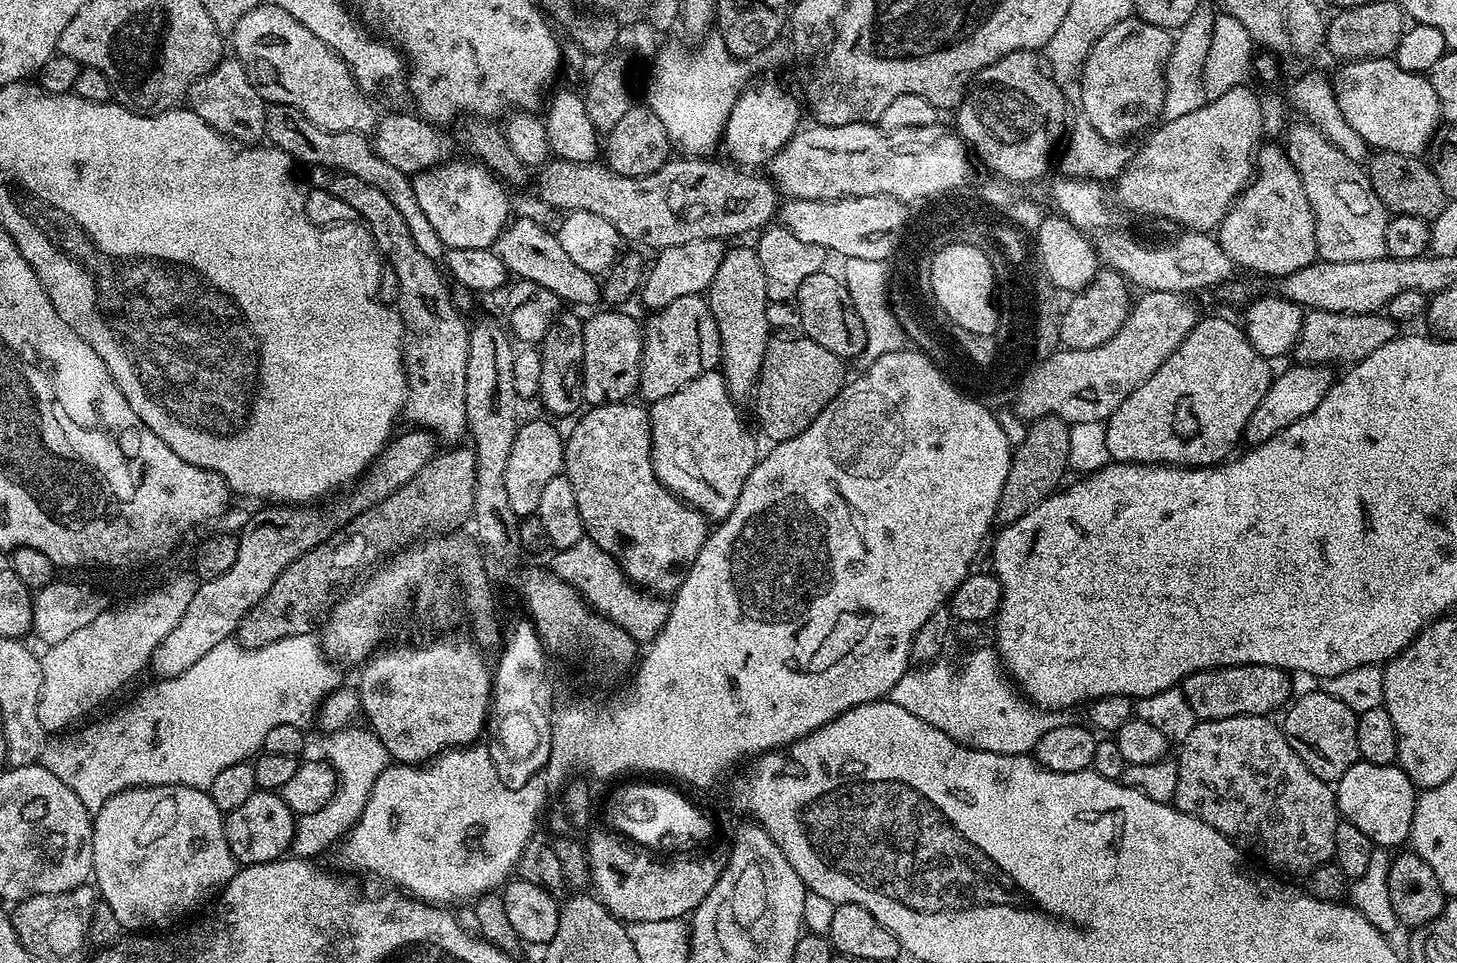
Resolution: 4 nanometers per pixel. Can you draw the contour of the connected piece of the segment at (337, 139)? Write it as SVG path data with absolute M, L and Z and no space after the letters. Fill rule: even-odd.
M273 104L266 114L266 130L264 131L267 143L274 148L280 148L291 156L293 161L304 164L313 164L316 168L336 168L337 173L347 174L374 186L374 190L382 190L386 198L402 214L402 222L406 222L410 230L410 238L414 238L414 246L426 254L426 258L440 262L445 259L446 246L442 238L438 238L438 230L428 219L422 206L418 206L418 198L414 198L412 181L402 170L390 166L388 162L382 162L376 153L372 151L369 141L359 132L327 132L314 122L310 122L298 110L294 110L285 104Z

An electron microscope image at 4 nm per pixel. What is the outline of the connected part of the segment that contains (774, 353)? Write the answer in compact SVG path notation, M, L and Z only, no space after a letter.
M773 335L766 346L766 358L762 362L760 379L758 381L758 397L760 396L760 428L769 436L769 441L779 442L789 440L802 430L806 430L830 406L830 402L838 395L846 383L844 376L845 361L839 356L830 354L826 346L818 346L818 342L796 336Z

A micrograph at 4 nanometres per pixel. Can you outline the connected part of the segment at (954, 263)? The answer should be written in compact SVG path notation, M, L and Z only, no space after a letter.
M947 245L933 254L926 269L930 296L935 307L940 307L952 324L978 335L985 335L988 328L992 328L992 320L996 320L996 316L992 316L992 307L988 304L988 288L992 288L993 265L993 257L978 245Z

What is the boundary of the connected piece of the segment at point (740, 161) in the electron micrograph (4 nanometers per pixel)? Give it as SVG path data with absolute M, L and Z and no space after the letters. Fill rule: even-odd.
M762 84L756 88L754 86L744 90L737 98L730 114L727 118L727 126L724 128L724 138L722 141L723 148L725 147L729 156L734 159L737 165L754 168L754 165L765 165L771 160L772 156L779 152L788 144L789 139L799 129L800 108L799 101L797 102L780 87L774 84Z

